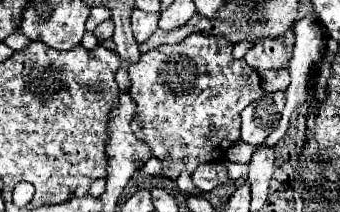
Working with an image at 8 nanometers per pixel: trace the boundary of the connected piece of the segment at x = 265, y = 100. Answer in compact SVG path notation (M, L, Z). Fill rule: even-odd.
M266 93L262 95L254 107L246 107L242 111L242 133L240 141L248 145L260 145L264 139L278 127L280 113L284 109L284 93Z

